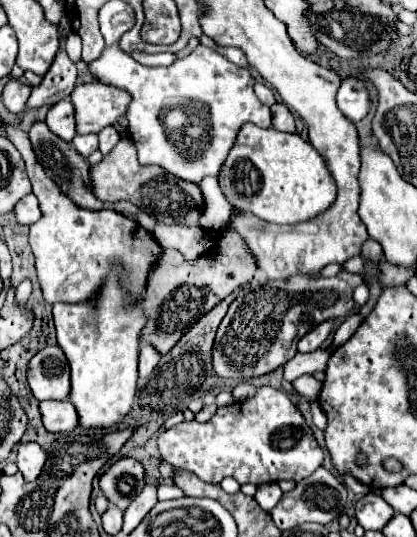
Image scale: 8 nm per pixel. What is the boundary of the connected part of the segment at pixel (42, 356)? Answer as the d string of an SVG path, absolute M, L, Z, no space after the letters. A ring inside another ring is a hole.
M45 347L29 361L27 383L37 401L69 397L69 363L61 347Z

